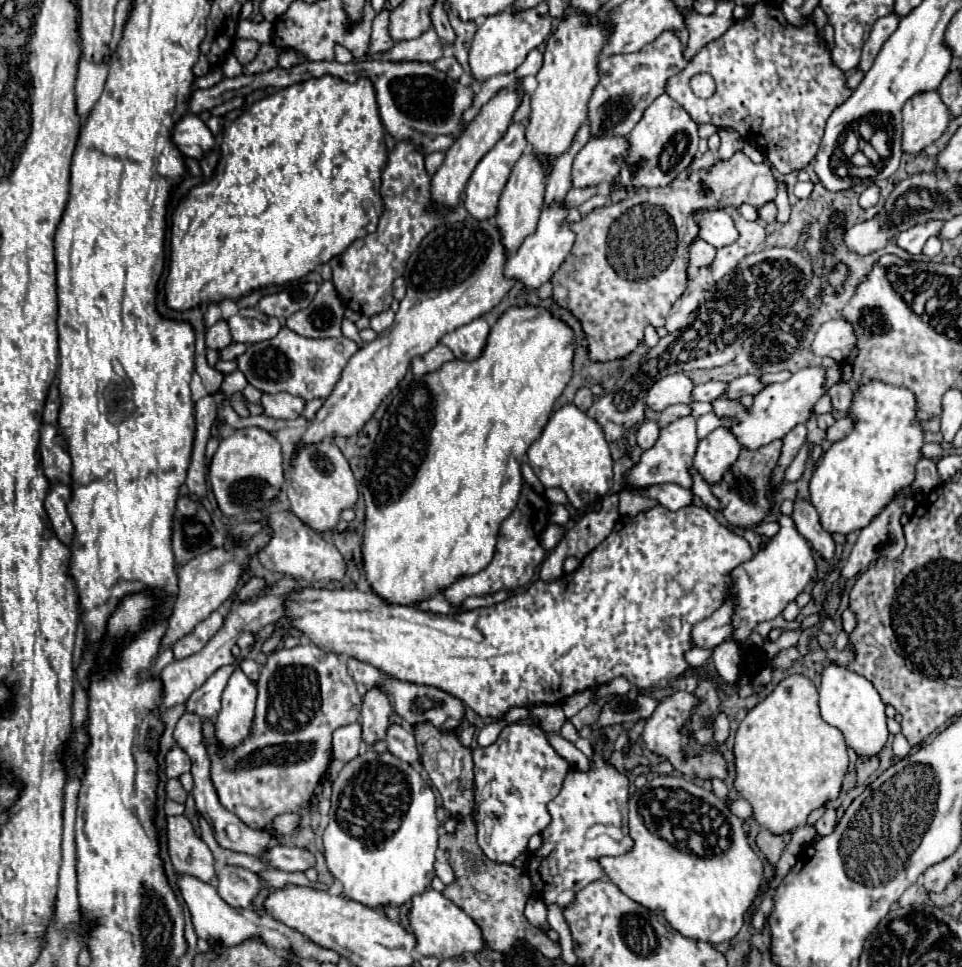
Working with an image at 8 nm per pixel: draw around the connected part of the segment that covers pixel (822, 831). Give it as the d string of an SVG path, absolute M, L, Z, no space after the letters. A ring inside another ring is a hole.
M827 808L825 814L819 818L819 822L815 824L817 836L827 836L827 834L833 832L833 828L835 828L835 810Z

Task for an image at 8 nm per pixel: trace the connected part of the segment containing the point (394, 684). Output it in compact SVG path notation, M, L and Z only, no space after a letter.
M349 658L347 668L349 668L351 678L357 684L365 684L367 690L379 688L387 696L391 696L393 698L393 708L395 708L397 716L403 718L411 726L415 726L417 722L431 722L439 732L453 732L453 730L457 730L461 726L461 722L465 718L465 704L457 696L453 696L453 694L449 694L449 692L445 692L441 688L423 686L423 684L411 684L411 682L397 680L397 678L381 672L379 668L371 666L367 662L361 662L357 658Z

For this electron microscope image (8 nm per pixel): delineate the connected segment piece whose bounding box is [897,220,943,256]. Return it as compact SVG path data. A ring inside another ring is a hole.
M931 220L931 222L923 224L923 226L913 226L913 228L901 232L897 236L897 246L901 246L903 250L907 250L913 256L919 256L923 244L927 242L927 238L939 234L941 226L943 226L943 222L939 222L939 220Z

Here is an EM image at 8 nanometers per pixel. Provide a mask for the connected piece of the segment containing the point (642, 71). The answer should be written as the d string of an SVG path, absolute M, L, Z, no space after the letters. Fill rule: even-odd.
M665 30L651 44L633 54L617 54L617 56L601 56L597 60L599 68L599 84L593 90L589 100L589 128L593 138L603 136L627 136L635 124L641 120L645 106L649 106L659 94L663 94L665 82L685 68L683 44L673 30Z

